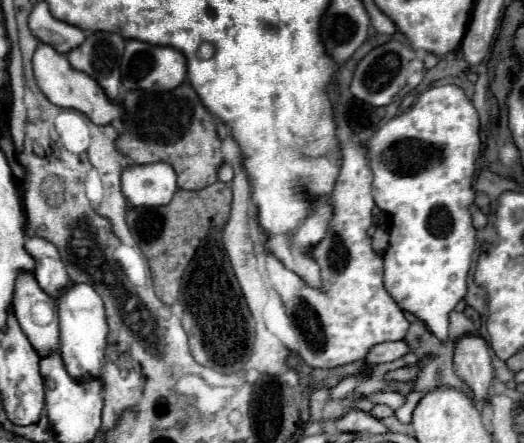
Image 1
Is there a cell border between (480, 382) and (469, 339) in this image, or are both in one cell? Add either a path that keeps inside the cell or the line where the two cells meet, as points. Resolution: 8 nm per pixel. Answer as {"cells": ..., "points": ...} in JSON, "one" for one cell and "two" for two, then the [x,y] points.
{"cells":"one","points":[[483,359]]}

